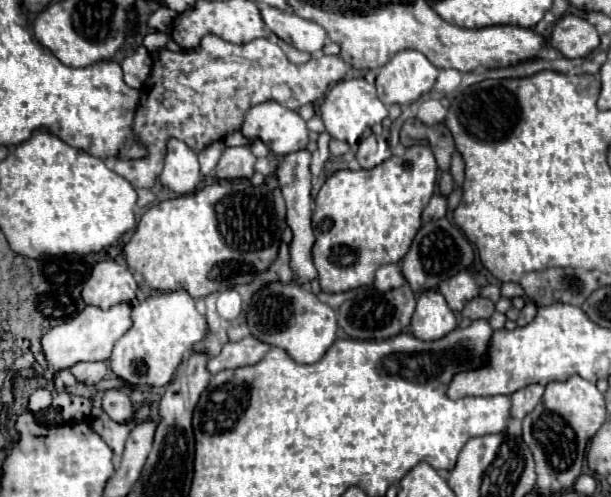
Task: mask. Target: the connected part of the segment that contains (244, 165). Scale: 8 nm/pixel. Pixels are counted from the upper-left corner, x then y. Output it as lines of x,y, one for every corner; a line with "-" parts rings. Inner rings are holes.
247,146
225,148
223,156
215,168
215,176
219,180
251,178
253,172
255,172
255,156

